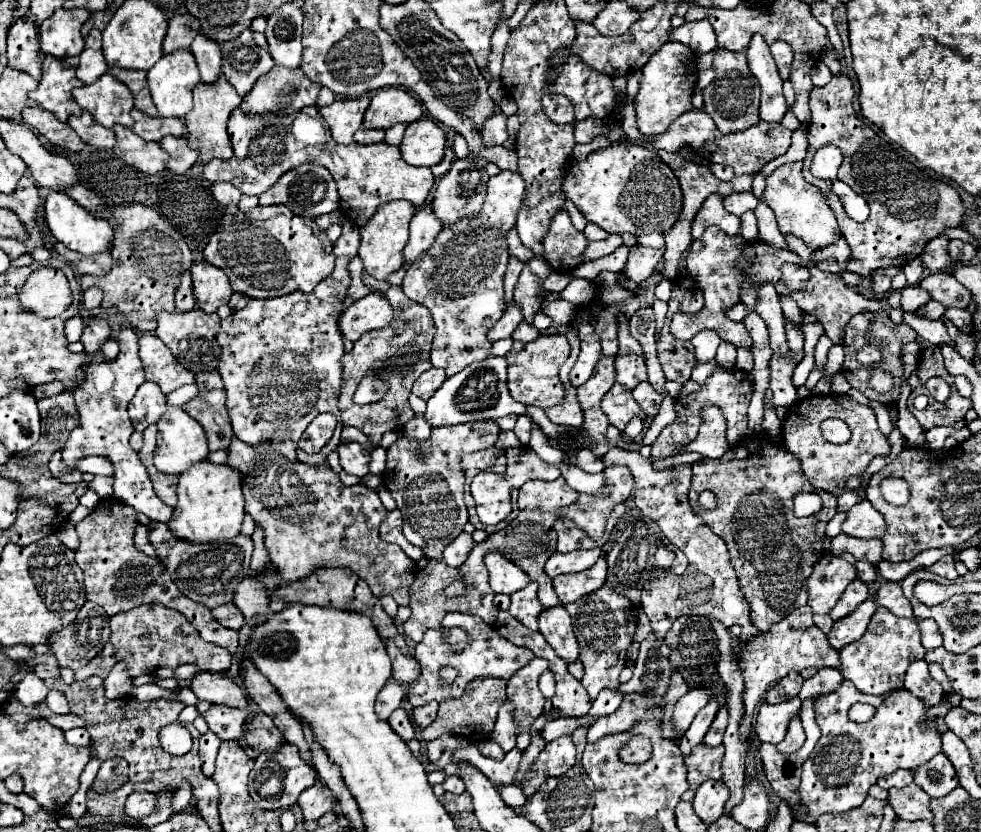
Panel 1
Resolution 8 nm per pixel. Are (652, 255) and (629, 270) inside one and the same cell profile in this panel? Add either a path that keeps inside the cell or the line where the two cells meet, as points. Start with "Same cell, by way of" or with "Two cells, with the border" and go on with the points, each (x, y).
Same cell, by way of (641, 265)

